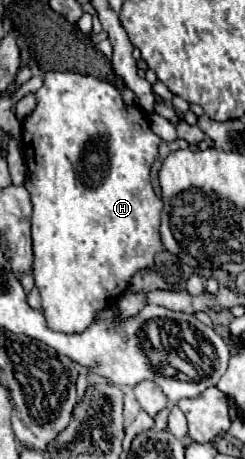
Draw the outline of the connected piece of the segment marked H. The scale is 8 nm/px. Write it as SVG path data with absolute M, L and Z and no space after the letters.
M46 71L42 87L34 95L36 109L24 119L22 131L28 167L24 187L34 205L32 269L48 327L80 333L96 319L96 311L116 303L126 293L132 275L152 267L156 253L164 249L160 241L162 199L150 185L150 169L162 139L152 133L148 115L138 105L126 105L120 91L108 81L72 71Z

